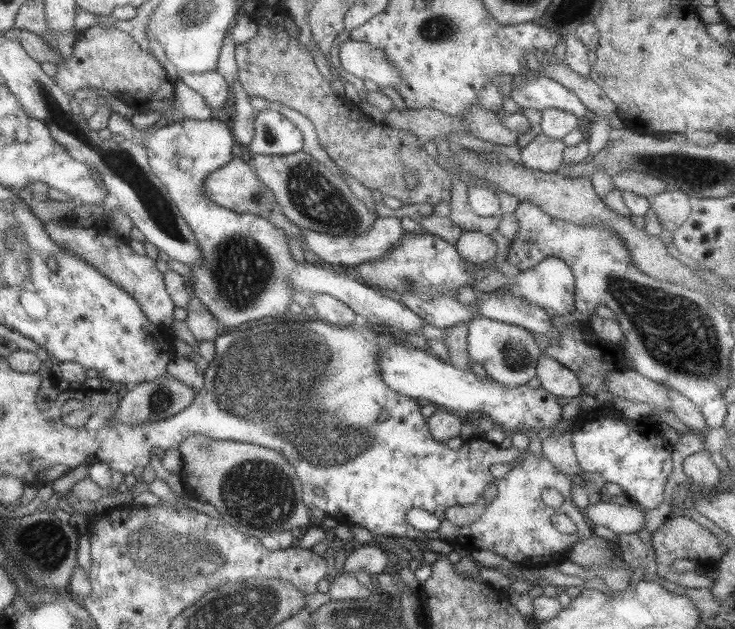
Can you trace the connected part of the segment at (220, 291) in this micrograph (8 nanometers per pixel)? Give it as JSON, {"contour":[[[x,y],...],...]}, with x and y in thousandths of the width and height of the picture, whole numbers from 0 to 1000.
{"contour":[[[151,180],[146,202],[152,213],[165,213],[170,224],[193,229],[204,270],[226,297],[233,320],[242,332],[244,342],[263,367],[268,393],[271,393],[271,423],[259,426],[260,444],[254,453],[263,471],[301,514],[302,525],[314,523],[312,518],[340,515],[343,510],[374,509],[374,502],[385,502],[393,496],[399,461],[390,445],[396,431],[404,428],[404,418],[390,394],[390,378],[382,364],[373,361],[361,345],[344,340],[322,340],[294,328],[278,304],[279,283],[317,253],[317,211],[310,192],[298,189],[263,191],[246,188],[216,203],[186,205],[161,180]]]}

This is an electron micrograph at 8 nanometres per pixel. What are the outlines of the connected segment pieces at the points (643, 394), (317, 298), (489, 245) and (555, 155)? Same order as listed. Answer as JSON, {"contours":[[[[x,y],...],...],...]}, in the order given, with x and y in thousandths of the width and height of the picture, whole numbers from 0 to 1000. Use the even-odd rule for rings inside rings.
{"contours":[[[[861,587],[829,591],[820,609],[823,609],[823,620],[834,631],[842,630],[861,639],[878,639],[890,650],[910,653],[907,618],[890,604],[867,595]]],[[[422,467],[429,504],[453,518],[475,518],[488,507],[478,488],[445,467]]],[[[631,367],[616,390],[622,402],[644,421],[668,418],[676,401],[671,380],[654,369]]],[[[733,211],[716,232],[706,238],[709,259],[720,269],[741,275],[758,275],[763,264],[766,237],[765,223],[751,223],[743,213]]]]}

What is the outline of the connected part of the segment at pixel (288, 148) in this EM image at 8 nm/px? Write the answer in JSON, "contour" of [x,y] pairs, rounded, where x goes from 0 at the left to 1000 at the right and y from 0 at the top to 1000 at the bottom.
{"contour":[[[369,164],[344,184],[344,221],[333,231],[336,248],[350,245],[393,246],[408,242],[412,219],[407,205]]]}

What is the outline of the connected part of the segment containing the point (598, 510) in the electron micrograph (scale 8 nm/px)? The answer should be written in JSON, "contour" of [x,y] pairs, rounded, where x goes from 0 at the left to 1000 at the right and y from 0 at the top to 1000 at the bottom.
{"contour":[[[818,793],[810,801],[800,800],[793,817],[801,833],[823,836],[839,849],[861,849],[878,836],[876,814],[867,804],[848,804]]]}

